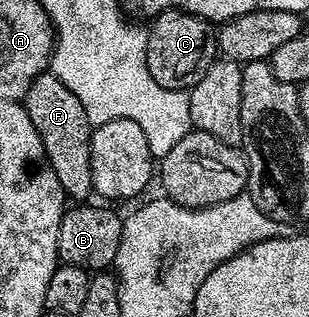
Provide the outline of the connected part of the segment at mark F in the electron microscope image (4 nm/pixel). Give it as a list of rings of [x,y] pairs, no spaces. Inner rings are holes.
[[[44,73],[37,76],[33,85],[22,97],[22,105],[33,121],[33,127],[41,137],[43,151],[47,154],[47,164],[57,173],[61,181],[64,196],[71,201],[87,201],[92,198],[93,169],[91,168],[91,132],[93,130],[89,117],[85,117],[85,105],[61,85],[56,75]]]

